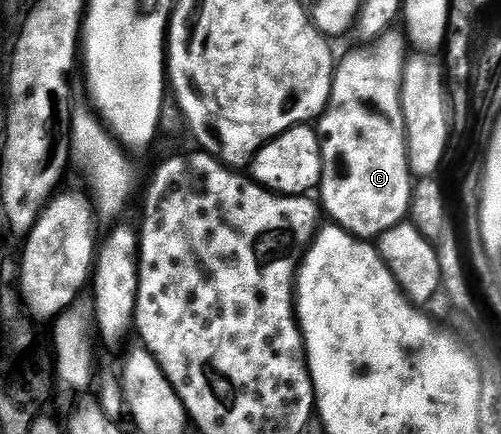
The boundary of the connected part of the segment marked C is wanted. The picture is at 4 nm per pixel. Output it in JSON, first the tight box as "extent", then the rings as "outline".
{"extent":[317,29,413,241],"outline":[[[388,29],[377,39],[351,51],[338,60],[331,100],[317,120],[323,181],[321,207],[331,214],[330,222],[364,241],[374,240],[393,225],[404,222],[411,210],[413,176],[407,160],[406,127],[402,115],[402,81],[409,47],[404,36]]]}

